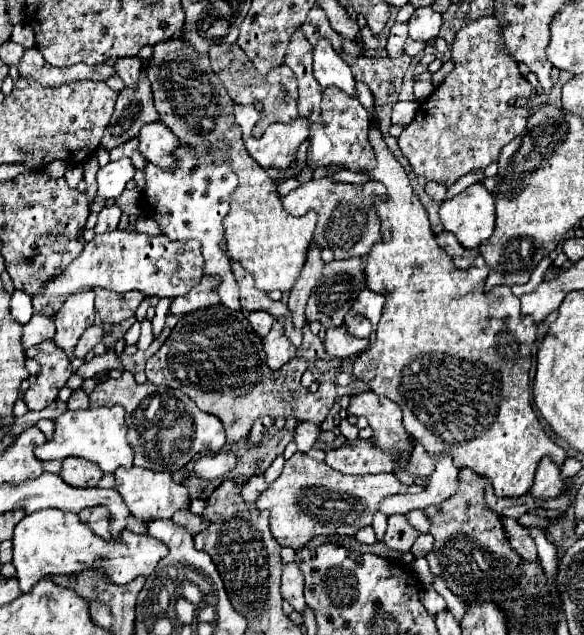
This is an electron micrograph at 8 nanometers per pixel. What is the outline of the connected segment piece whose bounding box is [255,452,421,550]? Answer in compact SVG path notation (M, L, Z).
M295 452L285 462L281 476L259 494L255 506L271 512L271 530L277 542L297 550L319 534L353 536L359 528L371 524L381 498L403 492L421 492L421 486L405 486L393 472L347 476L329 468L325 462Z

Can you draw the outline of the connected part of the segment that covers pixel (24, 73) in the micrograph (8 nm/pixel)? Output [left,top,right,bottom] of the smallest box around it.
[19,48,115,86]

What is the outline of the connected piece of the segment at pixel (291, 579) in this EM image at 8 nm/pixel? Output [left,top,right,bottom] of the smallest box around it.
[281,562,305,614]

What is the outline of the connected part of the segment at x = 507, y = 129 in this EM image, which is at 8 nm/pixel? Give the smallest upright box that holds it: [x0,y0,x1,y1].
[397,16,537,188]

